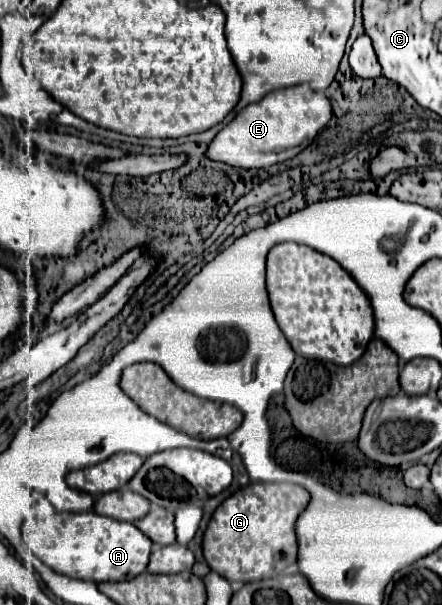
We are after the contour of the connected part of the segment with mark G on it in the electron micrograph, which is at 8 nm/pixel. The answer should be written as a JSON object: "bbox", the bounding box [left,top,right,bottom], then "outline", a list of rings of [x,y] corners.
{"bbox":[203,483,309,583],"outline":[[[249,483],[233,493],[213,513],[203,535],[203,555],[211,571],[241,583],[277,573],[277,553],[297,553],[295,521],[309,499],[303,487],[291,483]]]}

